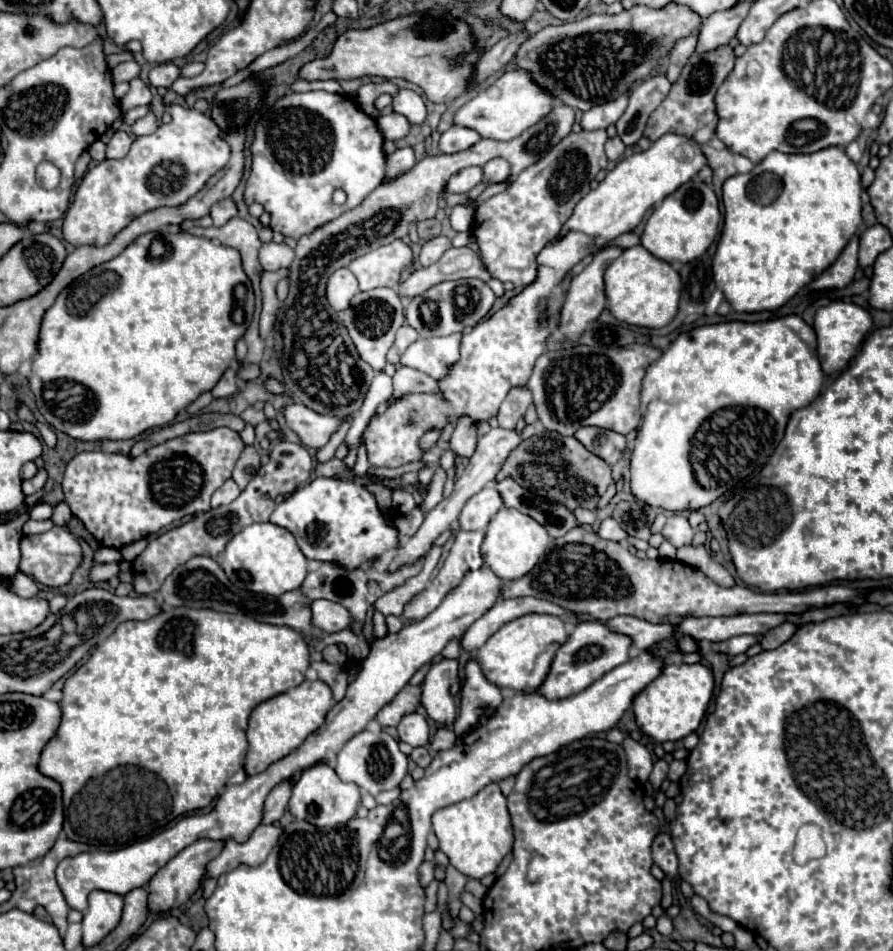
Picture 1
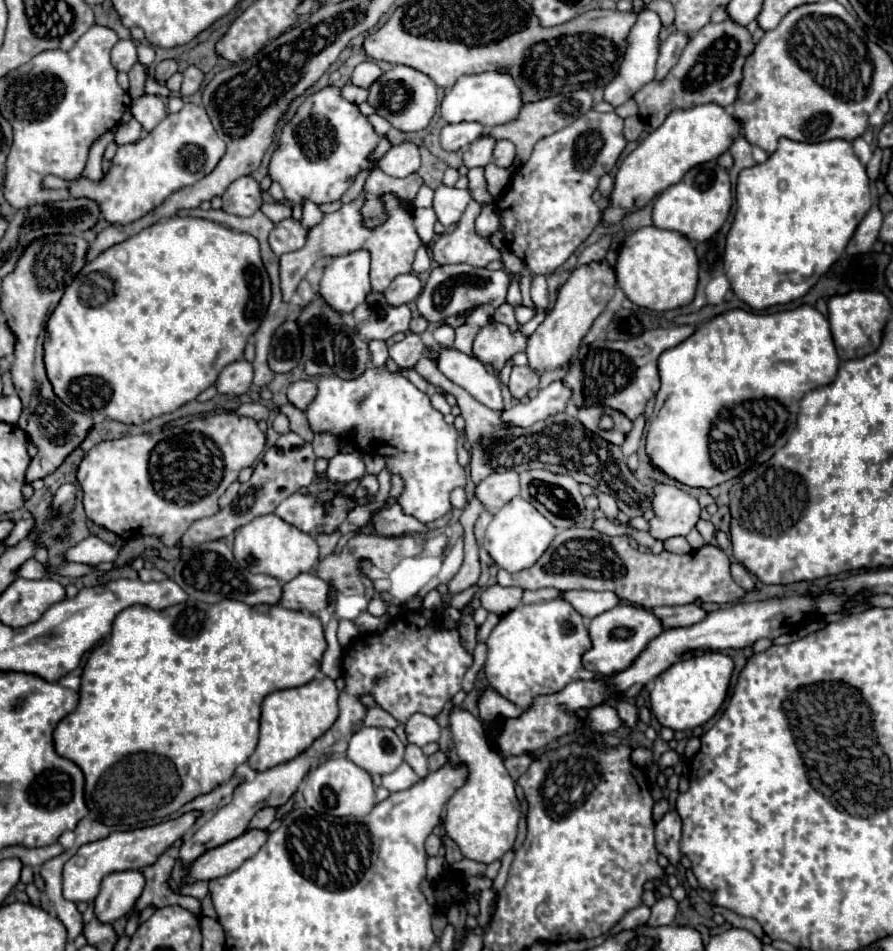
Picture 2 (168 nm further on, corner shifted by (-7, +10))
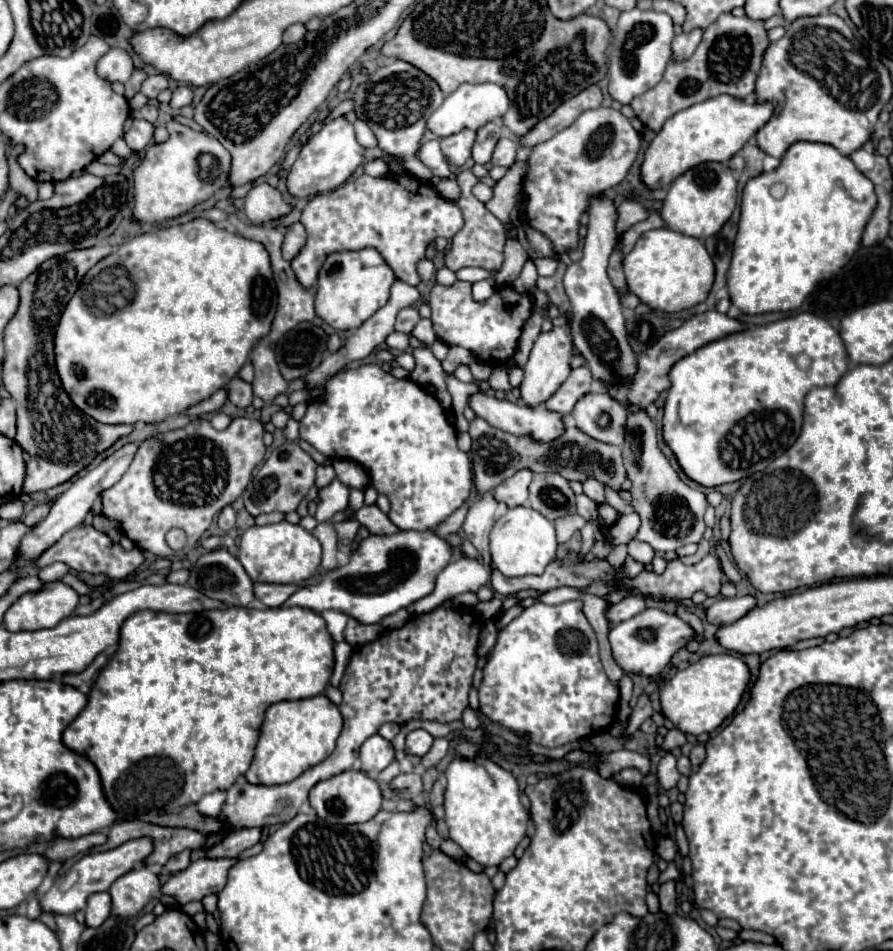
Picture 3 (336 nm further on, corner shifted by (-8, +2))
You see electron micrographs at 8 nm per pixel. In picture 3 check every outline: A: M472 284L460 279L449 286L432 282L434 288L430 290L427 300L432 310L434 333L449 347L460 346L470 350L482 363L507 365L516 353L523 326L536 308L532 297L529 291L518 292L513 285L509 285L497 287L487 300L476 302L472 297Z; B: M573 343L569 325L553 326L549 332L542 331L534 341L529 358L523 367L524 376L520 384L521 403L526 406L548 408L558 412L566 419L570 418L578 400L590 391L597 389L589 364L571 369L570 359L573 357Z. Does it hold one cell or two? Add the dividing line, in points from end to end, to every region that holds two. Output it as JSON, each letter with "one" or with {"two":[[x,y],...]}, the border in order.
{"A":"one","B":{"two":[[571,369],[557,390],[542,404]]}}

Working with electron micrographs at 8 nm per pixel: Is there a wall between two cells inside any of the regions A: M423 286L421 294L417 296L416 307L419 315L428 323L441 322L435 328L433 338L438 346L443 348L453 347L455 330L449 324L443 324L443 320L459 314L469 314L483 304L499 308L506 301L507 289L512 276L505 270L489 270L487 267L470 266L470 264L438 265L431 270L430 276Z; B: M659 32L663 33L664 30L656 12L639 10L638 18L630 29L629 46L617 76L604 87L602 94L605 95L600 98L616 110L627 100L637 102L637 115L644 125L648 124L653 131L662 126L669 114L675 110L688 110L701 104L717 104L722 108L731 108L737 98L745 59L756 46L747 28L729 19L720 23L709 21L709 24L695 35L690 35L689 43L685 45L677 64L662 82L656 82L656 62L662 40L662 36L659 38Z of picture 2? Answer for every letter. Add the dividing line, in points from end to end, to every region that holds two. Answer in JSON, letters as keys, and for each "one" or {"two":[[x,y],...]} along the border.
{"A":"one","B":{"two":[[653,81],[643,85],[632,96],[632,101]]}}

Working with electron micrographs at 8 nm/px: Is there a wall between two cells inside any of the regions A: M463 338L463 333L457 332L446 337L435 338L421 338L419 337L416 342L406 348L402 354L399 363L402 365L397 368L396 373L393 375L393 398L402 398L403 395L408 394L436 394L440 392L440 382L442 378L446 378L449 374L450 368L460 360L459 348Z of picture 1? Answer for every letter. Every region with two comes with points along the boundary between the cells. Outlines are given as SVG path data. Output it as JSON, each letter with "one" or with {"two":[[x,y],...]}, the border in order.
{"A":{"two":[[402,366],[405,365],[419,369],[439,382]]}}

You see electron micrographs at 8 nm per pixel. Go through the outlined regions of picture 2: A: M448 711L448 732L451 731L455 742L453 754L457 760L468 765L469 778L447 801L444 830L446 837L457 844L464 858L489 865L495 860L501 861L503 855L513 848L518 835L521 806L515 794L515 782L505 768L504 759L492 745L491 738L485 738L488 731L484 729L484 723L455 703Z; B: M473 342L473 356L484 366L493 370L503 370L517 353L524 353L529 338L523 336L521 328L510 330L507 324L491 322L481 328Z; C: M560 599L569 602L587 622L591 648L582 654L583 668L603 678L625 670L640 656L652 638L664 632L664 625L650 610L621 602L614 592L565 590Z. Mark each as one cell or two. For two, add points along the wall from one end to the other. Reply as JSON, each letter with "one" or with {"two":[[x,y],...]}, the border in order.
{"A":"one","B":"one","C":{"two":[[621,602],[598,613],[587,622]]}}

